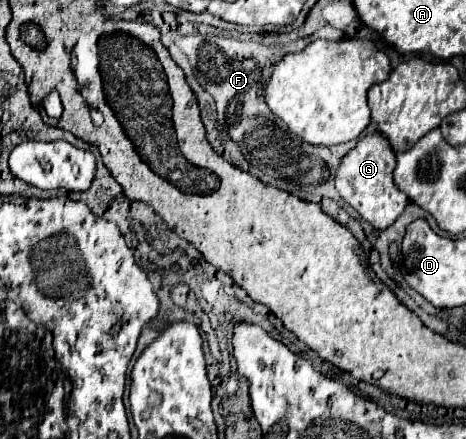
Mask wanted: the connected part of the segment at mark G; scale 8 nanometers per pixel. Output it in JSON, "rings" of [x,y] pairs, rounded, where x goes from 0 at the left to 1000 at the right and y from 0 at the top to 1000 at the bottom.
{"rings":[[[800,301],[779,310],[745,355],[736,355],[723,392],[719,392],[719,428],[740,460],[749,460],[779,501],[788,501],[809,524],[835,519],[856,487],[878,465],[869,437],[861,437],[843,419],[843,383],[848,383],[848,346],[818,301]]]}

